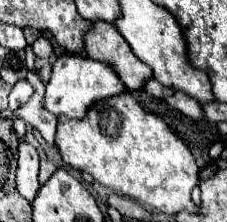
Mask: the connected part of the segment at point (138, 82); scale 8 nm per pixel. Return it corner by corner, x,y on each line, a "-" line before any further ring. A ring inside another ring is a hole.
108,21
92,23
92,31
84,33
84,51
88,57
102,59
104,63
112,65
130,91
140,89
144,81
152,77
150,67
132,55
132,49
124,43
124,37

